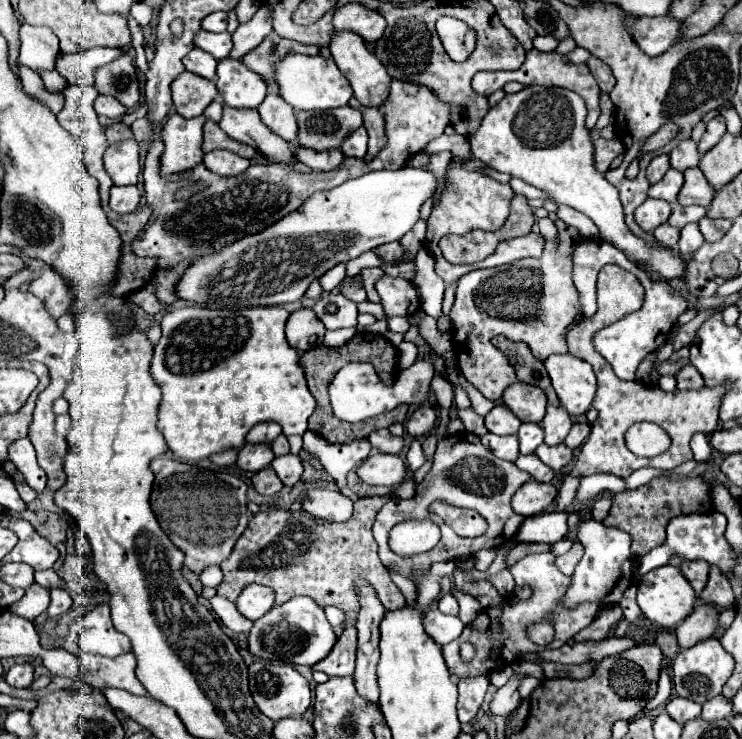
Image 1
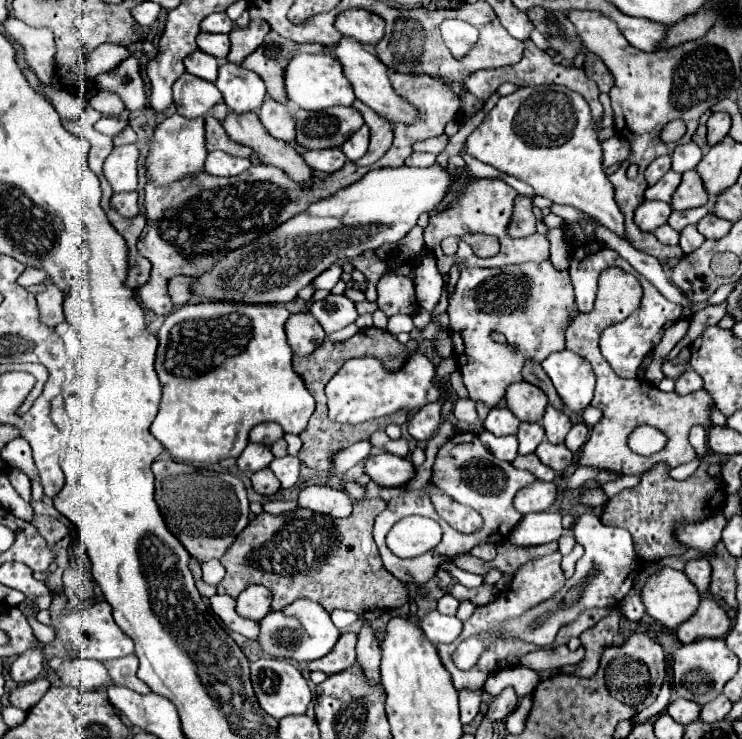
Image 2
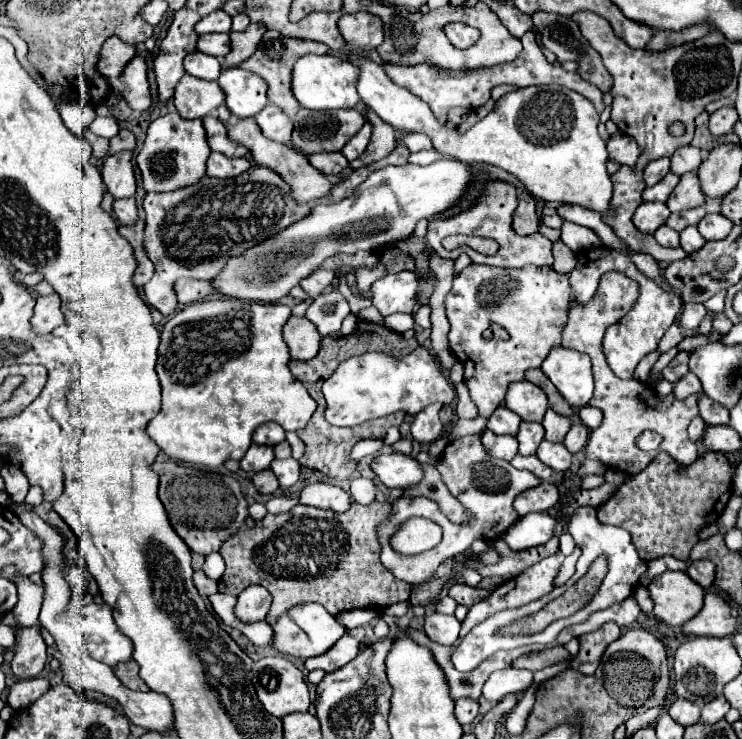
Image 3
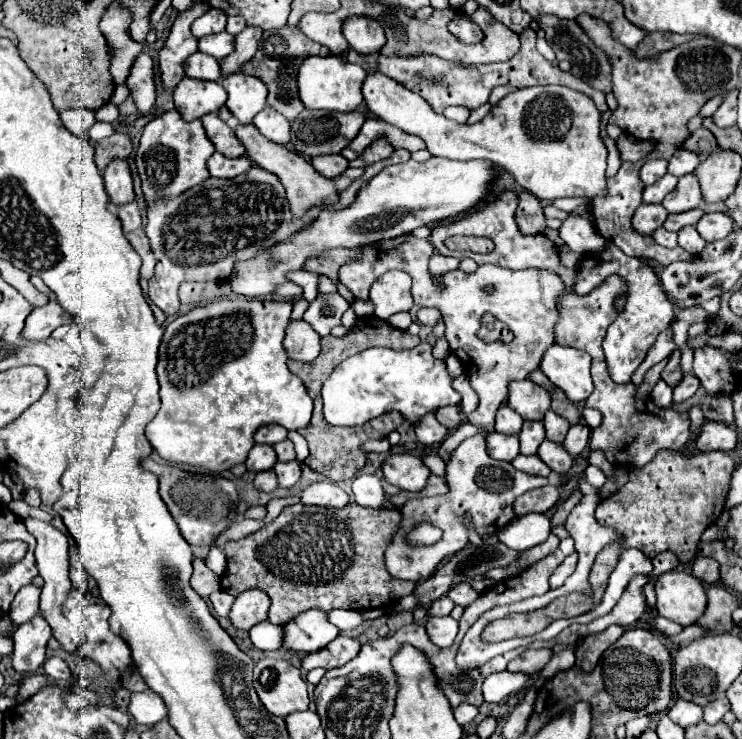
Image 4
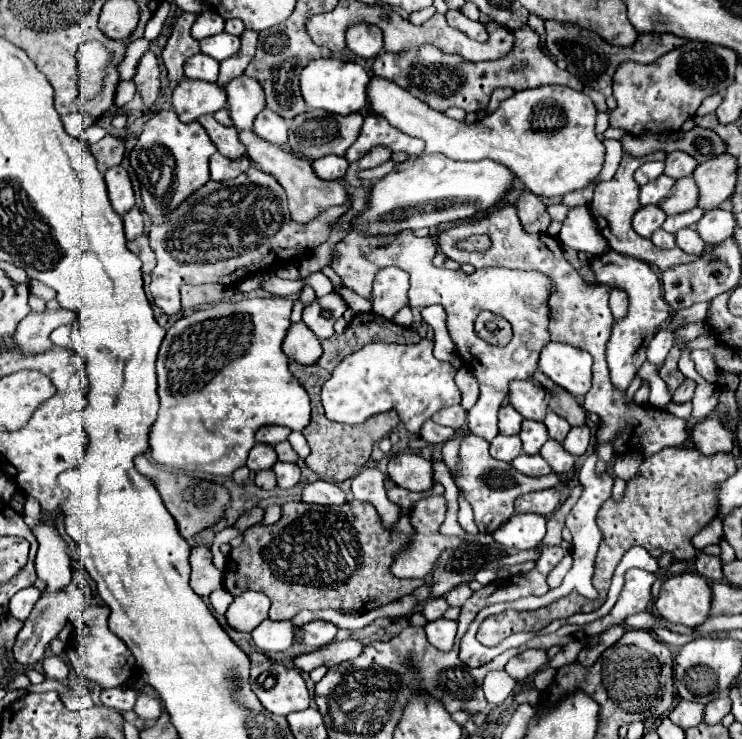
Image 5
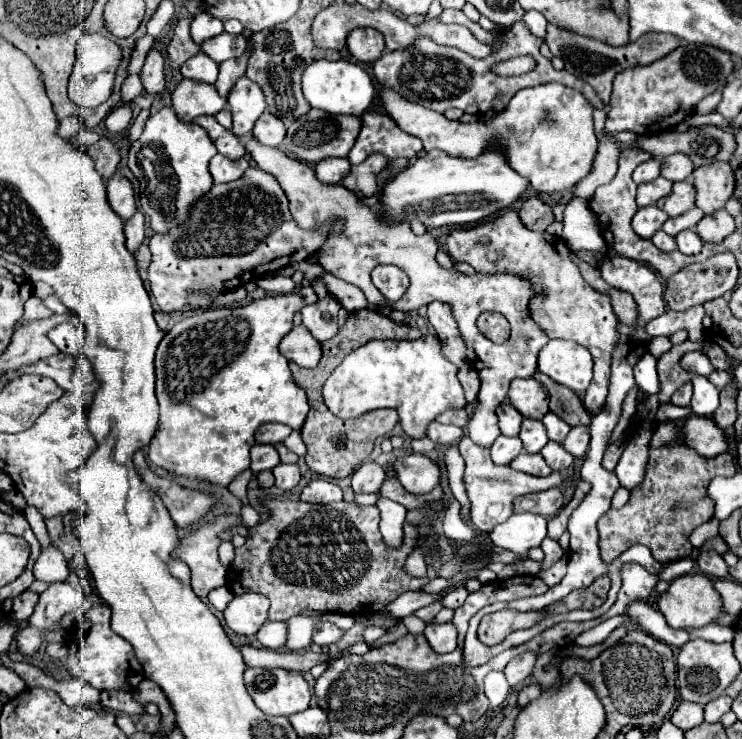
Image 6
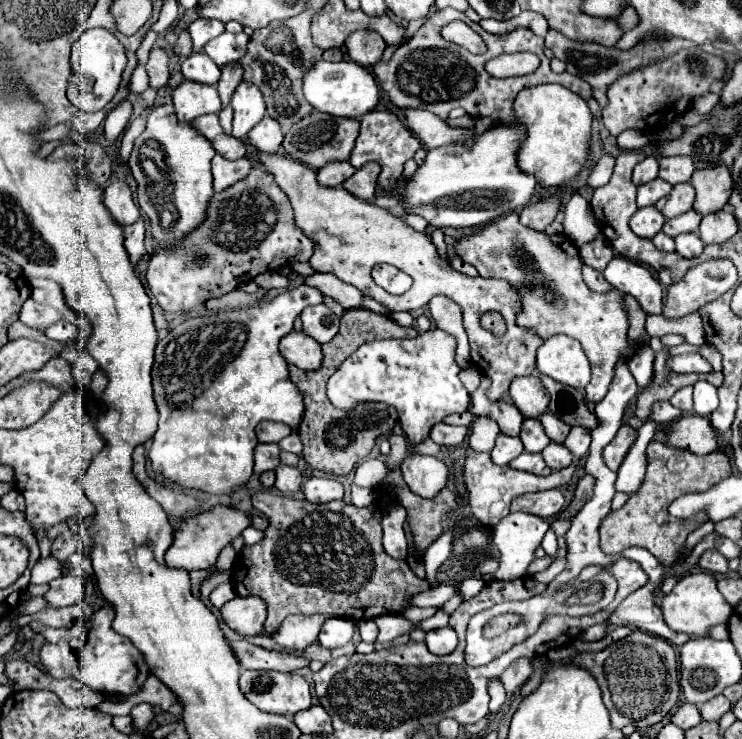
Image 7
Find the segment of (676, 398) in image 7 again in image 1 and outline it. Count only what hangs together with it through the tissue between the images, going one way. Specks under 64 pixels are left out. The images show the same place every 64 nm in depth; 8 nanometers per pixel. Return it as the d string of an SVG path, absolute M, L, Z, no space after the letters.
M686 364L686 366L676 374L676 380L678 380L678 390L692 390L692 388L704 386L704 380L702 380L700 372L698 372L692 364Z

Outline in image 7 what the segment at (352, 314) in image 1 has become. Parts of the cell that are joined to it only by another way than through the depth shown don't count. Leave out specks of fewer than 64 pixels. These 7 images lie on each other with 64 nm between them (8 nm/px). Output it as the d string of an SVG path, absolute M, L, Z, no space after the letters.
M326 304L304 308L300 318L302 318L302 324L304 324L304 332L320 344L332 340L338 332L340 320Z

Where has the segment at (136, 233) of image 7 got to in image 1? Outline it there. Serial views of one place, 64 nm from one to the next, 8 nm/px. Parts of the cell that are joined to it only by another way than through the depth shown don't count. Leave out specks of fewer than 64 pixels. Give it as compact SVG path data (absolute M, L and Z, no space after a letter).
M112 186L110 190L110 208L120 214L134 212L140 202L140 192L136 186Z

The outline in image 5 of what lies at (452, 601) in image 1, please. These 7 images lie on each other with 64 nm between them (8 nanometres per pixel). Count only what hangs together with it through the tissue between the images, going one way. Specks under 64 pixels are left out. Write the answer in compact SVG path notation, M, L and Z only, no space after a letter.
M436 598L436 600L426 600L422 614L426 616L426 620L438 620L444 616L444 612L448 610L448 602L444 598Z

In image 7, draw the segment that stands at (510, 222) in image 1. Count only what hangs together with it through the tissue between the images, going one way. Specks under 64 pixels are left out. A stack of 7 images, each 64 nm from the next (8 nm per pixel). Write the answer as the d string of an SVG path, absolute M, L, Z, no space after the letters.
M552 196L546 200L538 200L528 204L522 212L520 212L520 222L532 230L544 230L548 224L552 224L554 216L560 210L560 198Z

